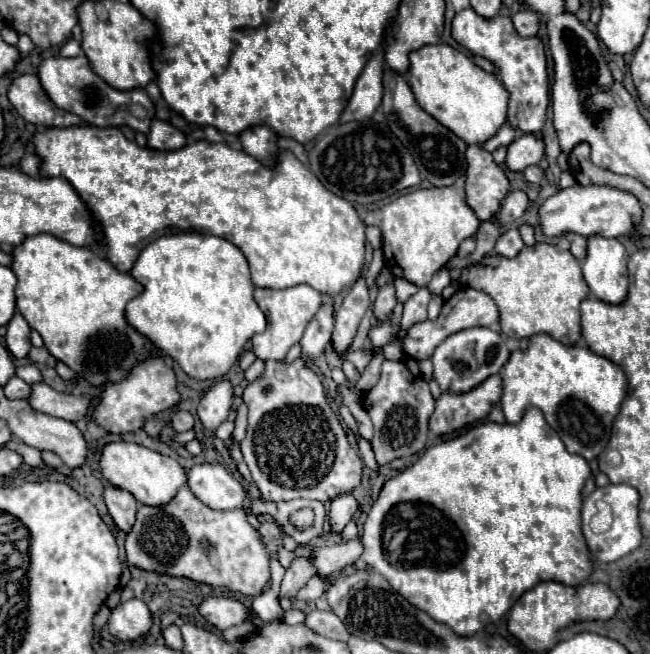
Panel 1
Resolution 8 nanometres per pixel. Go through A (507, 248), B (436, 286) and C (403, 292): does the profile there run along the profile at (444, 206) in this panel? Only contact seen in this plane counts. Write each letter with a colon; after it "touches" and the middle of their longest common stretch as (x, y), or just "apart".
A: apart
B: touches (434, 274)
C: touches (408, 281)

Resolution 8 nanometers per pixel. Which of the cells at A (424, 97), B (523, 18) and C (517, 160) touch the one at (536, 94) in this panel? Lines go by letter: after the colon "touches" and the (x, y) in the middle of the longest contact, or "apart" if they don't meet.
A: touches (509, 94)
B: touches (517, 31)
C: touches (532, 133)

